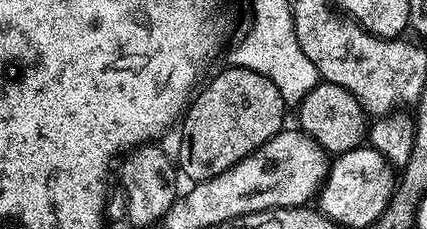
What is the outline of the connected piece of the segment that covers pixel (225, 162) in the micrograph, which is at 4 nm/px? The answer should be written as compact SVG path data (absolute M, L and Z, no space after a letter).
M223 67L221 73L198 94L193 105L184 111L185 121L181 124L181 149L178 150L176 159L182 173L190 176L190 181L210 180L223 174L225 170L231 170L243 158L247 158L252 152L259 151L277 132L282 131L287 105L278 86L271 82L270 78L255 70Z

